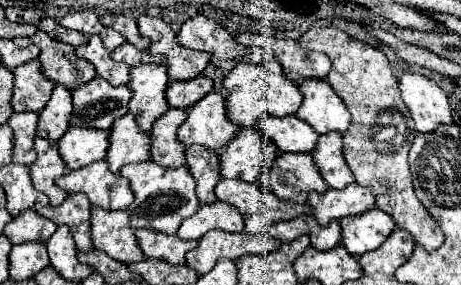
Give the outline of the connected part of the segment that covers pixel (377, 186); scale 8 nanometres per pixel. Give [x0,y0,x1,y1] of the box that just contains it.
[299,26,443,252]

